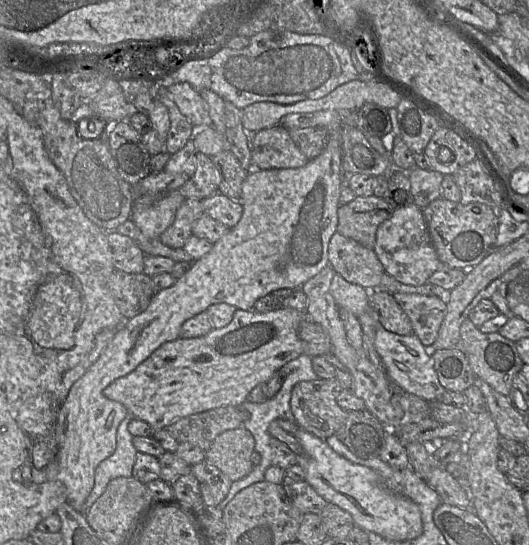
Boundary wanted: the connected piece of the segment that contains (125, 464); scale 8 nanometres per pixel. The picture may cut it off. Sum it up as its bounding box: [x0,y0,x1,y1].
[84,413,137,516]

